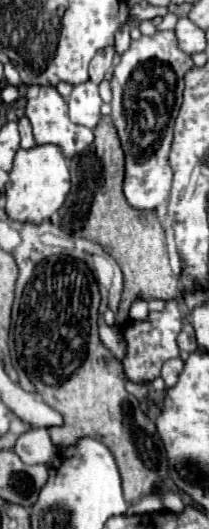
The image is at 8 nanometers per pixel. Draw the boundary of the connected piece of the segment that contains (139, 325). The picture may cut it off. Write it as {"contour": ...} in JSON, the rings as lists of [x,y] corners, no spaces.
{"contour":[[[171,300],[165,304],[165,310],[149,310],[149,316],[145,320],[131,320],[125,328],[123,328],[123,338],[127,342],[127,352],[123,358],[123,370],[127,374],[127,378],[135,384],[149,384],[153,382],[165,360],[169,358],[177,358],[179,350],[177,350],[177,334],[183,328],[183,316],[179,310],[179,302]]]}

